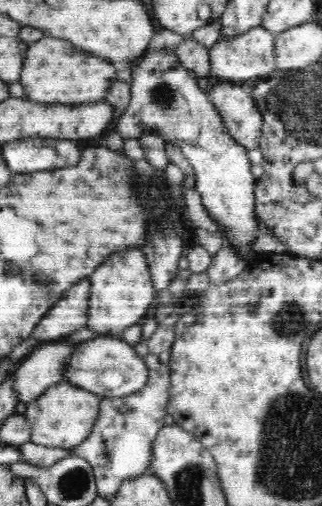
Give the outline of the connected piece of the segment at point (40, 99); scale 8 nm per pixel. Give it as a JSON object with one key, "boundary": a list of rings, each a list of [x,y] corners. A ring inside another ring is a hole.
{"boundary":[[[43,36],[27,47],[20,81],[25,97],[40,104],[94,104],[105,101],[119,65],[78,49],[71,41]]]}

